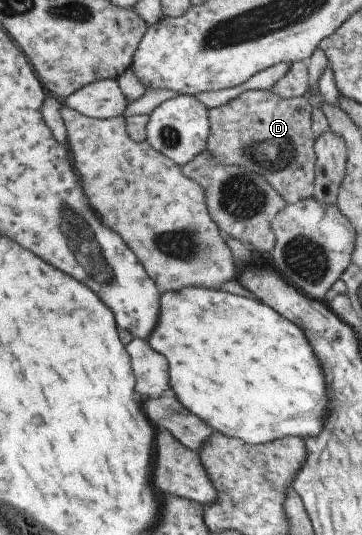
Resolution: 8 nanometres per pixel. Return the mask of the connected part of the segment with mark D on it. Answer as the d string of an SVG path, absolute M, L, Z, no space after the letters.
M321 47L310 57L310 91L305 96L284 98L273 90L247 90L230 102L210 109L211 133L206 151L222 164L247 168L261 174L279 191L289 204L297 203L314 196L316 184L316 136L313 129L312 111L317 98L316 89L319 77L330 65L327 53Z

